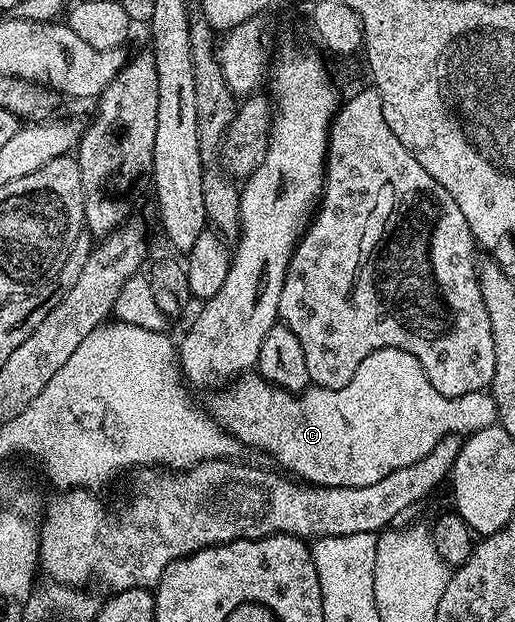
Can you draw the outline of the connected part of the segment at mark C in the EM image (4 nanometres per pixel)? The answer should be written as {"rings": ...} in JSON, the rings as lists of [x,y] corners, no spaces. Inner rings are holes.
{"rings":[[[379,348],[371,352],[371,356],[355,368],[355,376],[351,376],[343,388],[332,390],[310,385],[300,392],[290,392],[271,385],[256,372],[246,372],[217,393],[221,392],[214,396],[211,409],[212,417],[220,426],[242,447],[249,449],[250,446],[253,450],[270,454],[282,471],[311,486],[363,488],[367,484],[379,484],[383,476],[391,476],[391,472],[399,468],[423,460],[433,451],[435,444],[449,434],[468,436],[498,421],[492,393],[480,390],[458,398],[443,396],[443,392],[437,391],[435,384],[427,380],[423,364],[419,364],[411,352],[399,348]]]}

